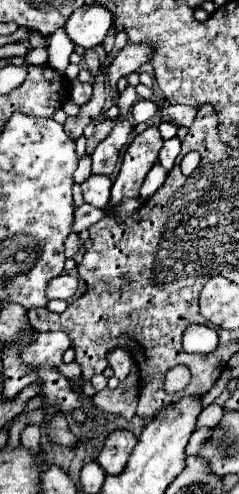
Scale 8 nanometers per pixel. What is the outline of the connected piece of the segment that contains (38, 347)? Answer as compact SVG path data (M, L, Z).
M34 332L34 342L26 348L20 350L20 358L24 364L28 364L30 368L38 368L38 366L56 366L58 372L62 372L68 380L82 380L82 372L78 368L78 364L64 364L62 362L62 354L70 348L70 338L64 332Z

